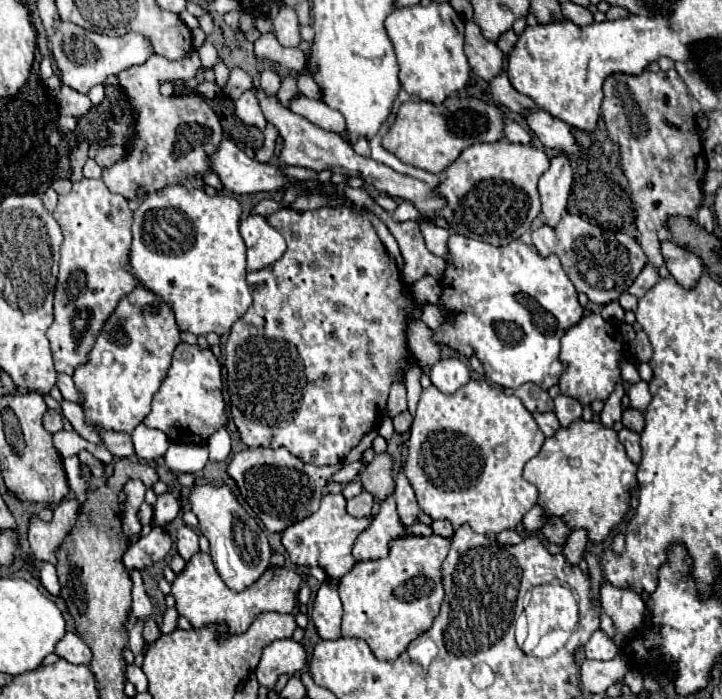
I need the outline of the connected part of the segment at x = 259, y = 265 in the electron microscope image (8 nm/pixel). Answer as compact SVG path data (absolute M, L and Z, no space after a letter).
M250 214L242 220L240 234L248 248L248 272L272 266L286 252L284 236L262 214Z

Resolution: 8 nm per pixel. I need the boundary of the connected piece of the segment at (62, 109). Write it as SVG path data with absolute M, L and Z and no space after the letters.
M64 84L61 86L60 94L56 96L56 104L58 104L60 116L74 116L74 118L80 118L82 114L86 114L92 108L90 98L86 98L84 94L80 94Z

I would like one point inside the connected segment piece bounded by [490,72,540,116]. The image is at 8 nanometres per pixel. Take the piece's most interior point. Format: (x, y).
(502, 91)

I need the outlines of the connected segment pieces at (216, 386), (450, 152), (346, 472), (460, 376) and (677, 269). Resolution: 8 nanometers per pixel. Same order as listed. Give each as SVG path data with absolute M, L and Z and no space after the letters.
M178 344L172 356L172 366L152 400L152 410L144 418L148 428L164 430L172 442L206 444L220 426L226 424L226 404L222 398L220 364L210 350Z
M450 96L440 106L422 100L402 104L394 126L388 130L382 144L404 164L440 174L458 160L464 148L474 142L496 142L500 138L504 138L504 112L498 106L486 104L478 98Z
M352 462L352 464L346 464L340 472L336 472L334 476L330 476L328 482L340 482L340 484L348 484L350 480L354 480L358 476L358 470L362 468L362 462Z
M452 356L452 358L440 360L440 362L436 362L432 366L430 380L440 392L452 394L470 380L470 372L468 372L466 364L458 356Z
M672 240L662 242L662 256L664 256L666 268L670 270L670 274L684 288L692 288L698 282L700 274L704 272L700 258L694 252L674 244Z

